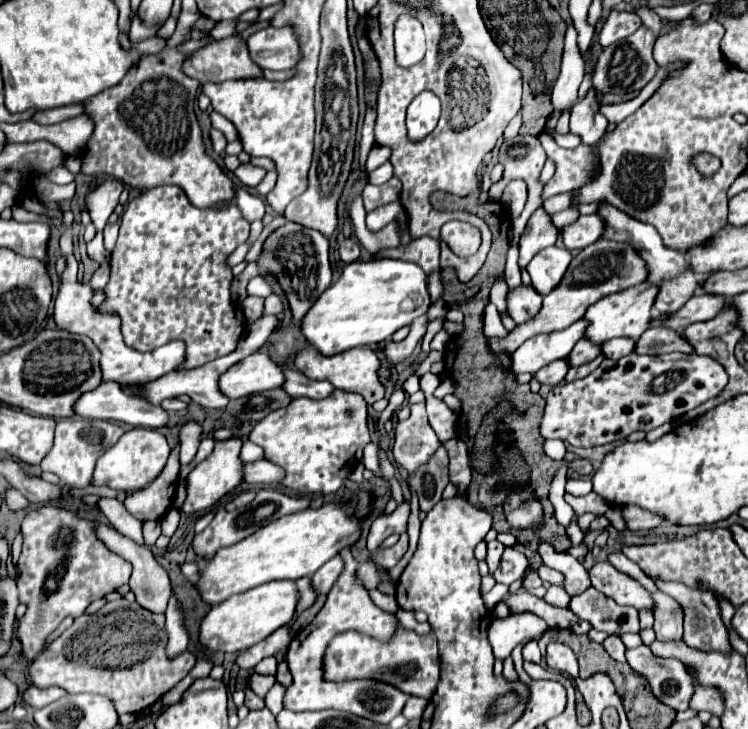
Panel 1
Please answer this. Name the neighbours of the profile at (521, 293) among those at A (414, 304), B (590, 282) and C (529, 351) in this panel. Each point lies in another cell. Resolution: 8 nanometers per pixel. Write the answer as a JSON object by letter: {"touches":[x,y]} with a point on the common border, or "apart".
{"A":"apart","B":{"touches":[534,314]},"C":"apart"}

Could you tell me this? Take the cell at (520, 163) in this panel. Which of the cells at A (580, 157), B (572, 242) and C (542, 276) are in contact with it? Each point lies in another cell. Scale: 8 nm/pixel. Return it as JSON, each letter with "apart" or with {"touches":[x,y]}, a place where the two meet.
{"A":{"touches":[542,147]},"B":"apart","C":"apart"}

